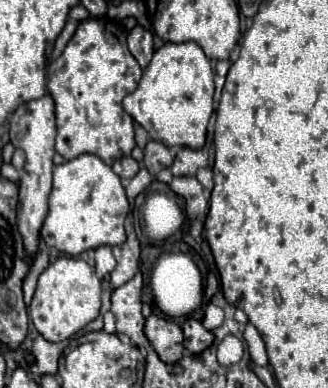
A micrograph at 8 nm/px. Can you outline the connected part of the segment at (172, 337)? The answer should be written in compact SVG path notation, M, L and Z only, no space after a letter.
M150 315L146 317L144 323L144 335L162 361L174 363L182 357L184 337L182 337L182 329L174 321L162 319L158 315Z

